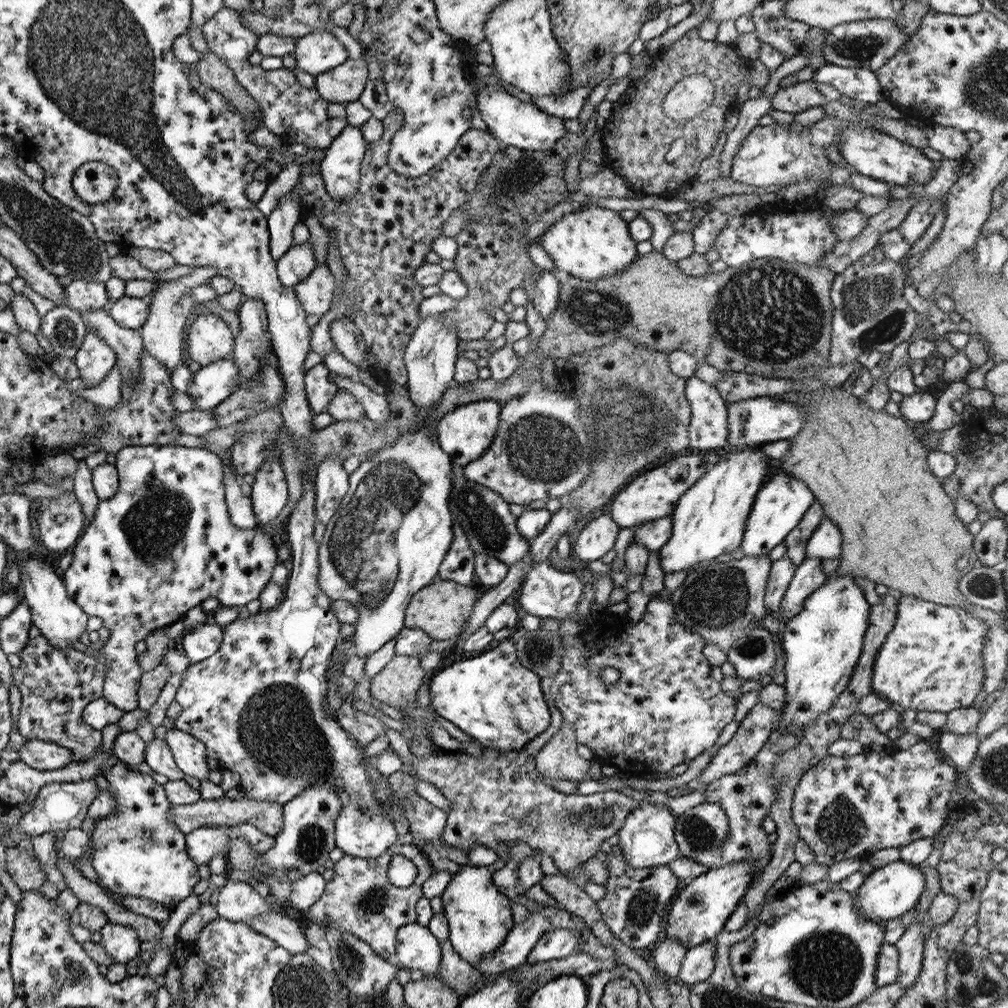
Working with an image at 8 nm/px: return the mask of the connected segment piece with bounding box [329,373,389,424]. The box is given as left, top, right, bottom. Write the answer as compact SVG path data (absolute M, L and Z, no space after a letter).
M331 373L329 377L333 379L337 388L345 389L347 393L353 395L359 401L367 420L379 422L379 424L387 422L389 408L386 406L387 402L384 395L376 394L366 385L362 385L361 382L354 382L347 376L342 377L339 374Z

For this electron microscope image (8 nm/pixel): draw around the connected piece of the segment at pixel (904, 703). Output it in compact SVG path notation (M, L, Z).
M901 595L897 602L895 624L885 635L871 666L871 689L874 694L885 698L892 706L917 712L947 713L957 708L975 704L977 694L984 682L981 648L987 636L987 624L973 617L961 607L941 606L937 603Z

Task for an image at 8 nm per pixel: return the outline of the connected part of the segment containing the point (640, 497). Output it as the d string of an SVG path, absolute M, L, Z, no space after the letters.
M690 451L680 453L663 464L653 467L636 476L631 483L622 488L613 497L609 512L611 519L619 528L637 526L647 521L670 516L679 497L683 495L709 469L710 464L704 461L703 454L694 455Z

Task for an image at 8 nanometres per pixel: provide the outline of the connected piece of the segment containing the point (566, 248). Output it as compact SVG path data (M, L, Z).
M596 205L563 214L541 236L542 251L547 254L549 266L561 275L570 275L580 280L598 280L624 270L636 259L636 244L628 234L628 224L618 212Z

